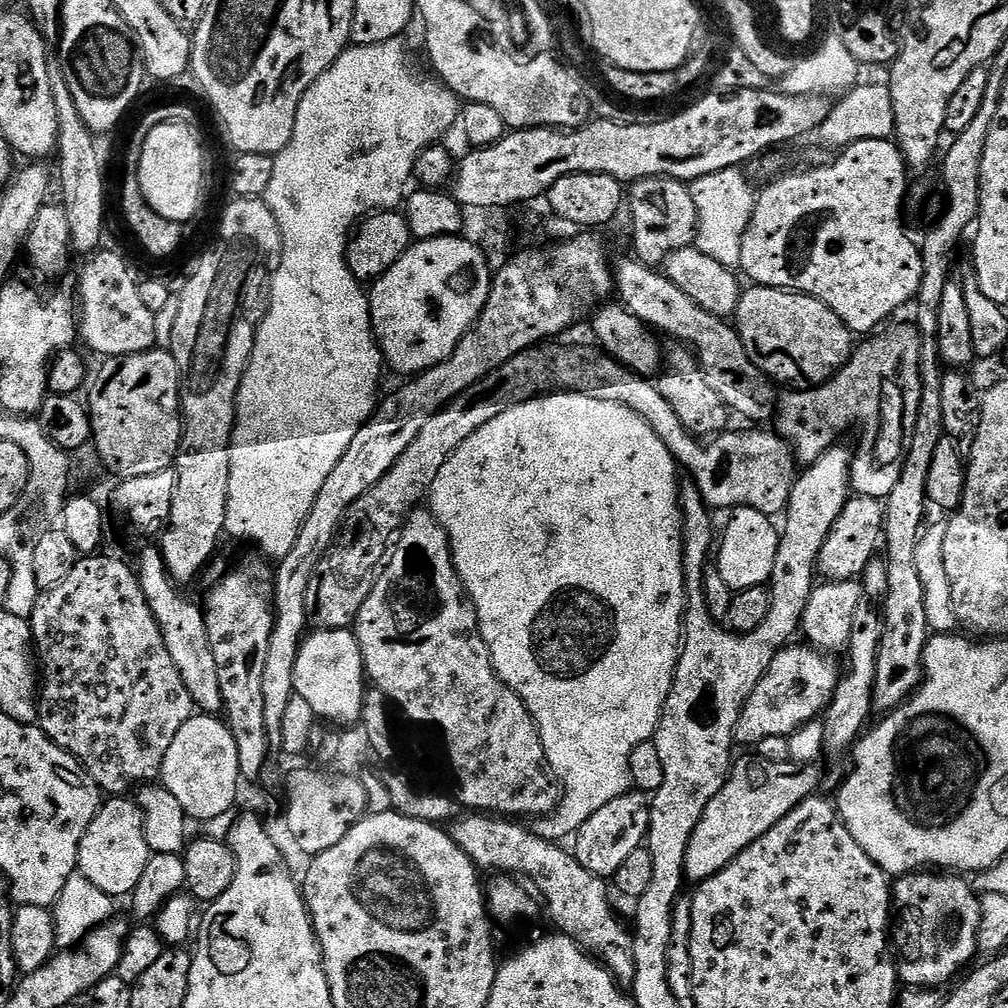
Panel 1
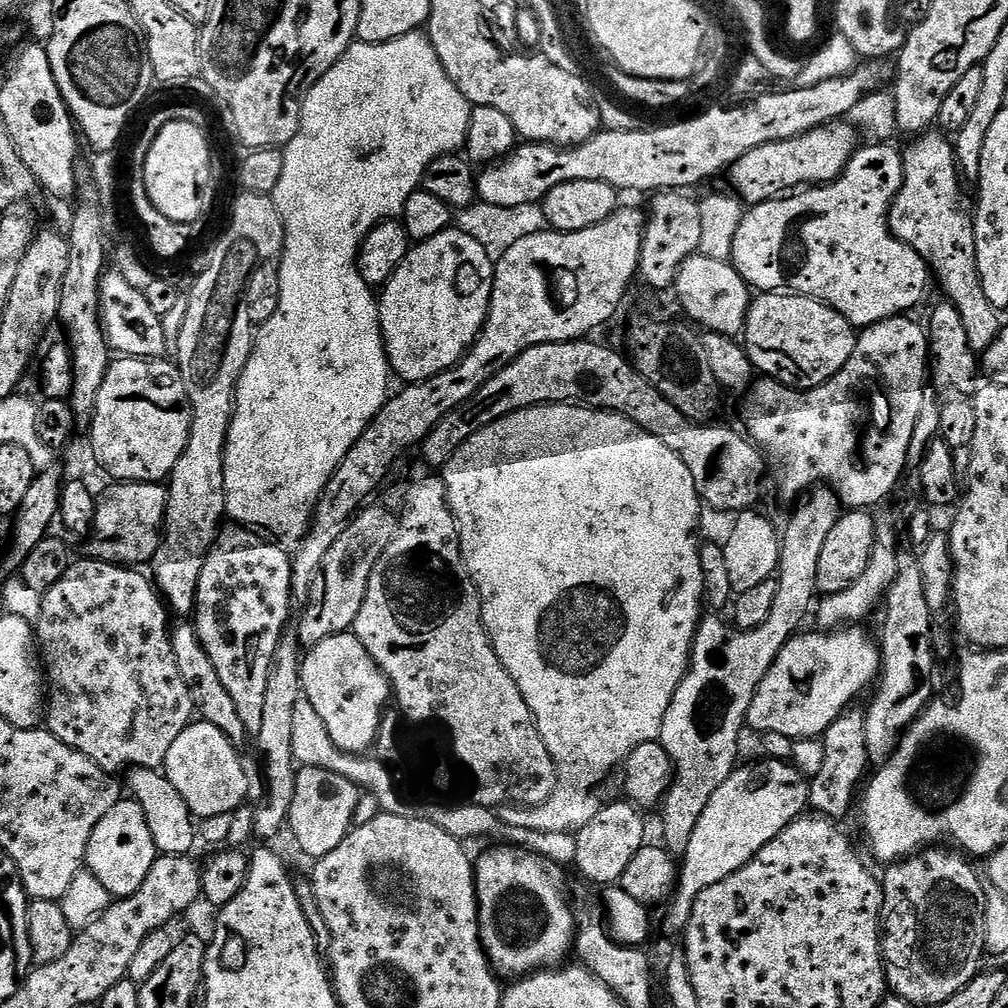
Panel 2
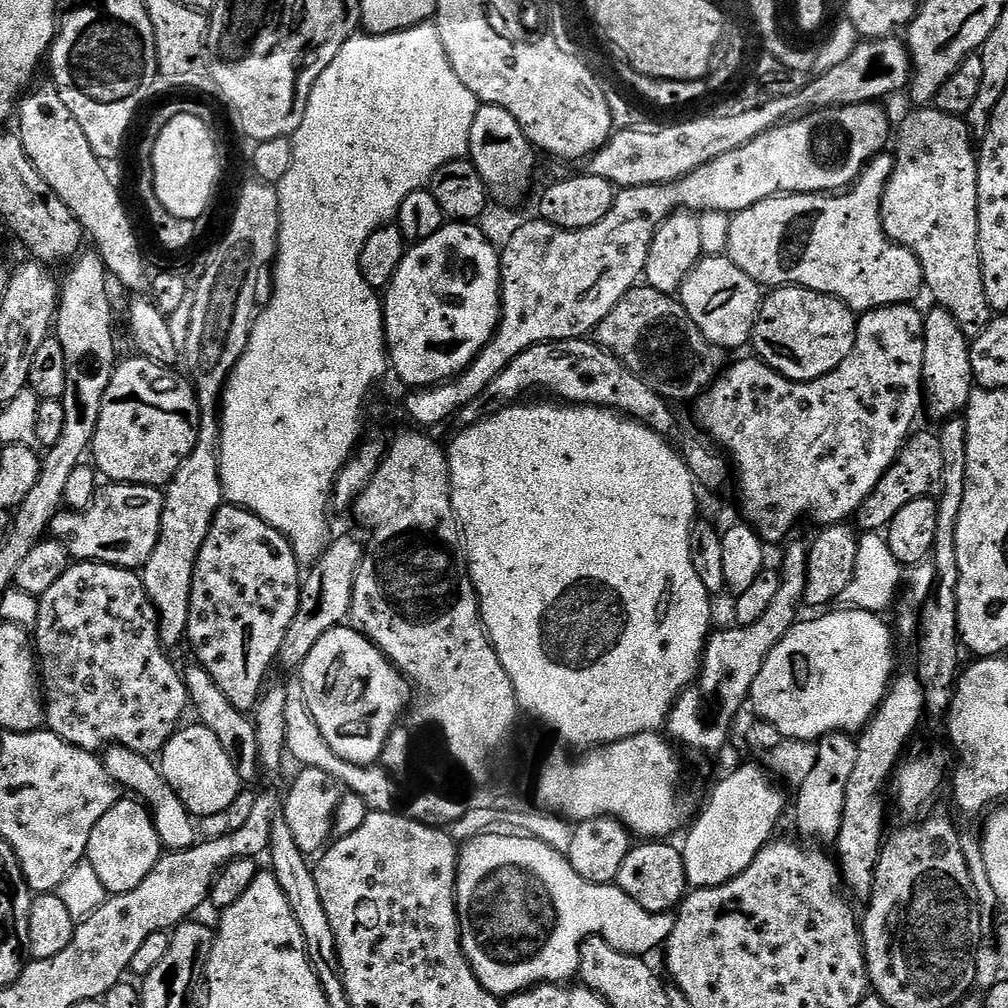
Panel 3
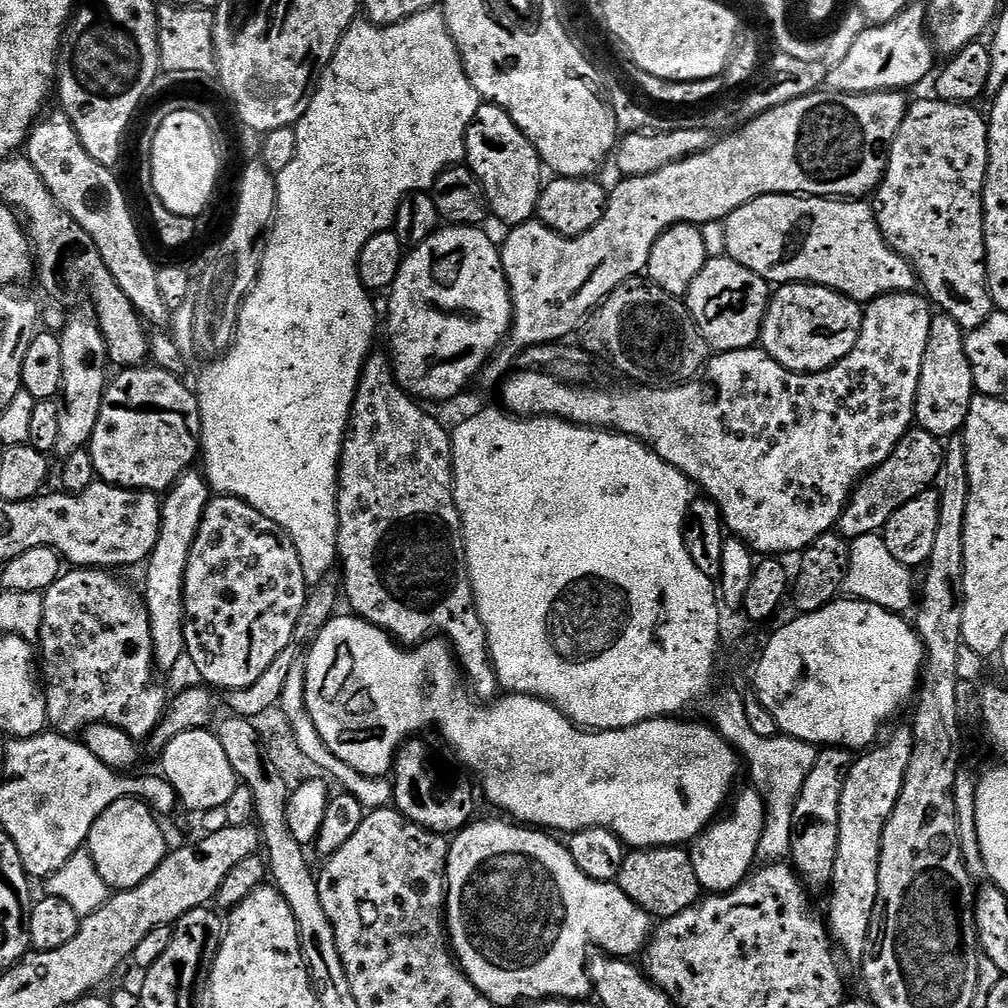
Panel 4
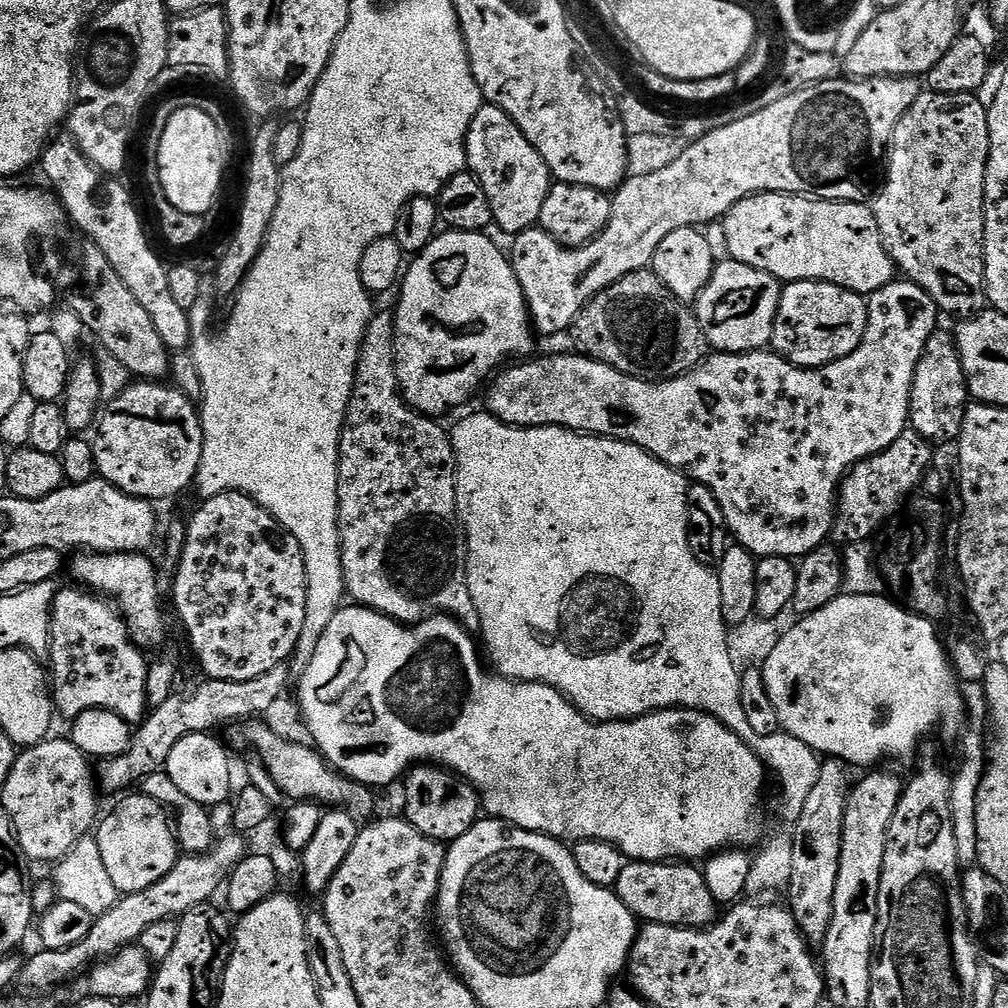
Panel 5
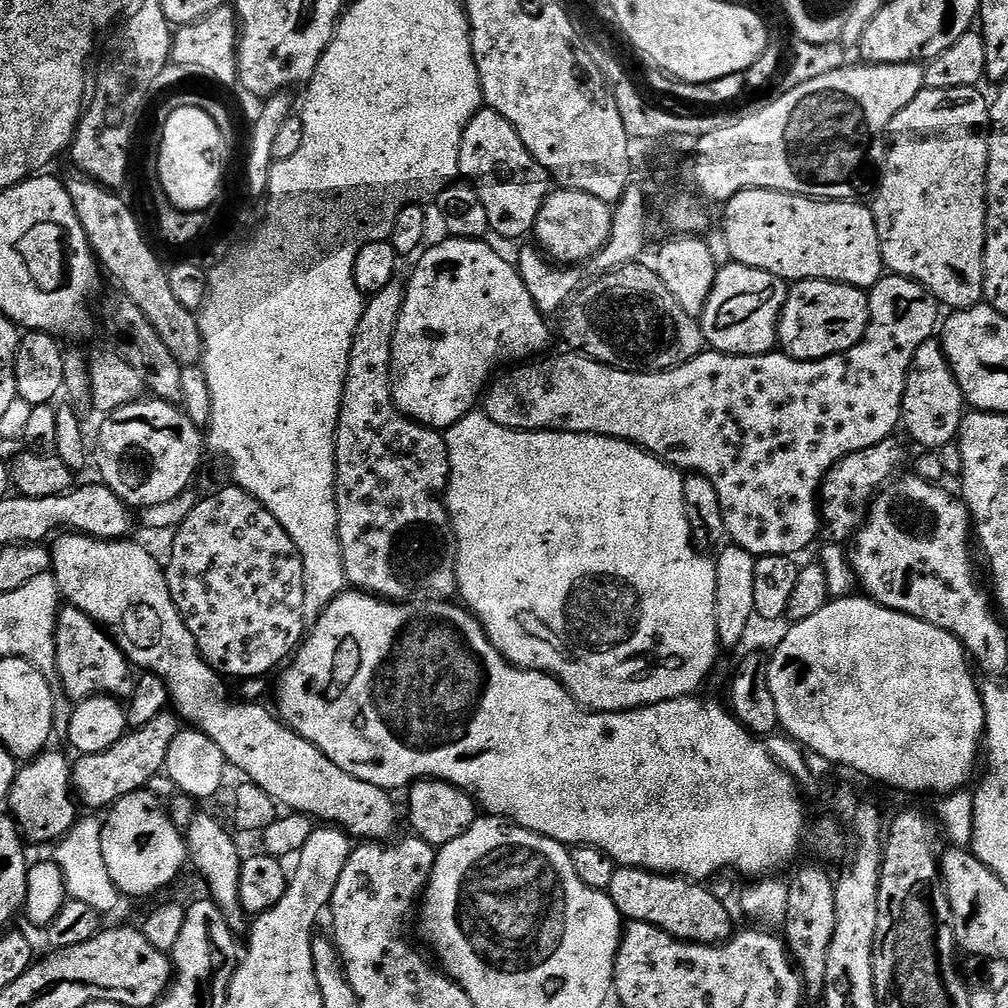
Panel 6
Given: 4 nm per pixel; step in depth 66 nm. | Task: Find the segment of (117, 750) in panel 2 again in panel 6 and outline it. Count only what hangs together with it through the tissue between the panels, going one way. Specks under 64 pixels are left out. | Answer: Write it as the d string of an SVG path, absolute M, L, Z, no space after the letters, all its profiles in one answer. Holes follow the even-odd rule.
M61 607L56 620L58 684L65 696L73 702L88 700L91 696L131 697L134 668L116 641L78 608Z

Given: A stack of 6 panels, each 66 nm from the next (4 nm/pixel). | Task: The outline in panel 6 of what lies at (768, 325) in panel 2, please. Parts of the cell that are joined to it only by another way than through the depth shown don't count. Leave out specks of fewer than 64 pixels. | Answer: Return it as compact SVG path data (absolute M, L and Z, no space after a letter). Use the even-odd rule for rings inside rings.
M797 280L789 287L776 335L785 356L793 356L795 360L821 360L853 348L866 334L869 322L870 306L865 289L839 284L833 280Z

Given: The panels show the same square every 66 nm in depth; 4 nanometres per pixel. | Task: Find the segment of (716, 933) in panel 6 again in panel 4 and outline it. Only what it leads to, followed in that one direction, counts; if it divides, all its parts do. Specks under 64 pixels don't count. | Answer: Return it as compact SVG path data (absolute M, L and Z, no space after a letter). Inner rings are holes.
M684 846L637 848L629 851L622 862L622 870L618 870L618 878L614 882L626 894L626 898L633 900L638 907L646 910L648 915L653 918L667 918L682 914L686 909L693 908L702 896L702 886L698 882L698 874L694 874L691 851Z

